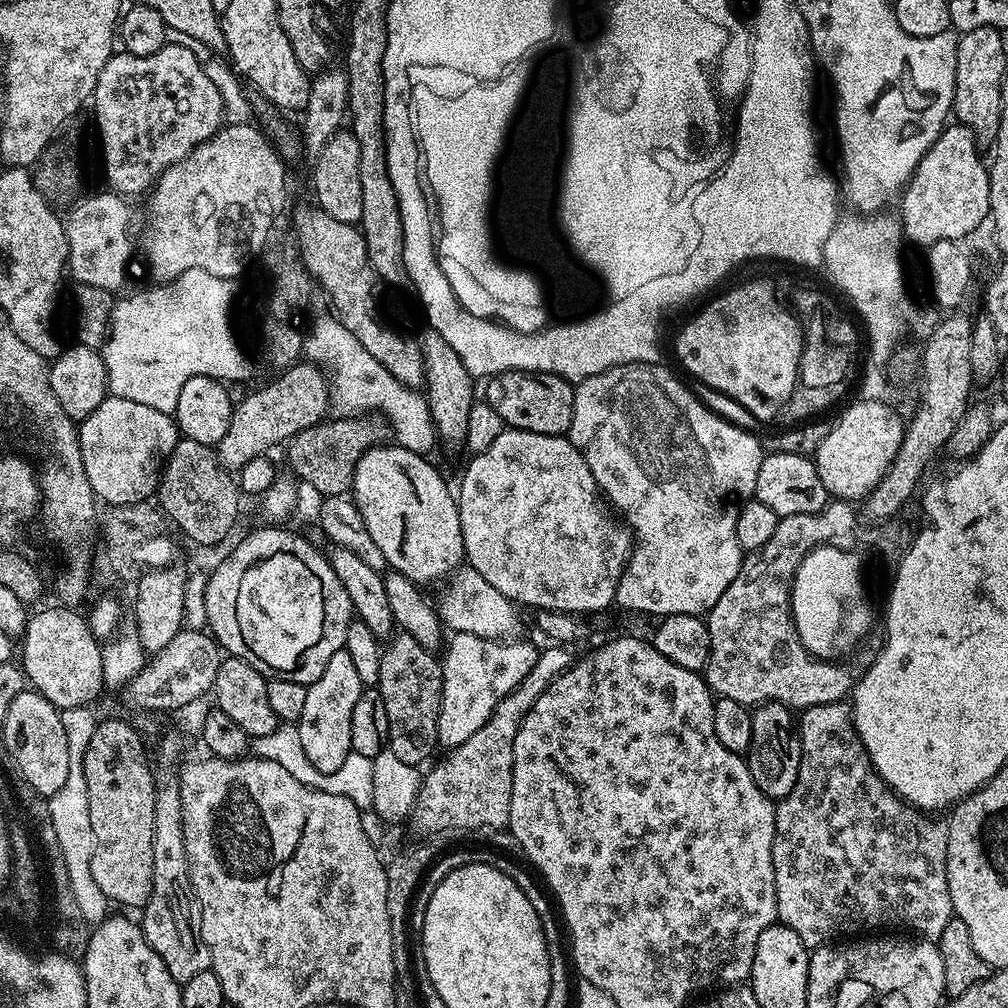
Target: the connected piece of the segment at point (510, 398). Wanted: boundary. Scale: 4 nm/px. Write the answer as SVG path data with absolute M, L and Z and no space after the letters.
M500 372L487 381L483 399L507 427L534 434L564 436L574 414L574 388L563 376L534 372Z

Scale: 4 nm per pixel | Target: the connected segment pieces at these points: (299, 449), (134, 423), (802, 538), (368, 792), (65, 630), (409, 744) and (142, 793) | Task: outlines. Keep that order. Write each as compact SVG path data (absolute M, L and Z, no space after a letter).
M361 414L359 416L335 418L336 420L332 419L325 419L319 424L315 424L298 434L294 434L292 439L287 441L286 444L286 449L288 448L288 462L293 470L297 472L295 475L301 481L304 479L314 491L321 492L321 497L324 498L345 495L352 487L356 463L360 461L362 454L374 447L383 445L387 441L384 439L389 439L390 436L388 422L379 414Z
M108 395L85 420L79 421L78 435L82 466L90 478L92 493L105 505L142 503L159 489L168 457L182 439L169 413L130 402L130 398Z
M849 501L829 503L828 524L820 520L824 518L810 514L782 516L770 542L743 557L738 574L726 593L728 612L713 611L706 620L712 649L702 675L717 697L734 698L734 702L749 706L771 702L803 710L819 704L839 704L851 693L854 676L839 668L836 662L819 664L821 661L800 641L792 620L790 594L799 564L825 539L823 536L827 532L827 545L849 550L857 547L858 538L854 534L858 514L852 508Z
M292 722L281 723L270 734L255 737L251 741L250 748L259 759L278 762L278 766L284 767L289 774L294 774L294 778L298 778L298 782L306 786L317 788L326 794L342 794L342 798L350 798L350 802L354 802L354 806L358 806L361 810L368 810L372 807L374 798L373 757L351 751L348 753L346 762L338 766L338 770L333 772L318 770L314 762L306 758L306 750L302 750L302 738L298 738L296 724Z
M59 606L60 608L48 608L45 612L36 612L33 611L28 617L28 625L24 627L24 635L22 637L22 643L24 643L24 660L22 659L22 667L24 669L24 675L26 677L27 683L31 685L35 691L40 692L44 697L46 697L51 704L53 704L58 709L66 708L82 708L88 705L91 705L91 700L99 694L100 691L106 688L104 682L104 675L102 674L102 658L104 653L102 651L101 641L97 640L93 636L92 631L88 629L88 621L83 615L79 616L79 611L73 610L68 606Z
M397 631L388 642L384 648L384 657L380 660L380 684L378 684L382 702L386 702L388 723L386 748L400 761L420 766L423 765L423 760L438 748L436 735L444 689L444 670L436 656L437 653L414 642L410 634Z
M101 719L84 751L84 773L90 797L90 830L94 830L90 874L113 905L143 909L154 878L156 797L154 768L149 753L144 753L143 738L122 720Z

